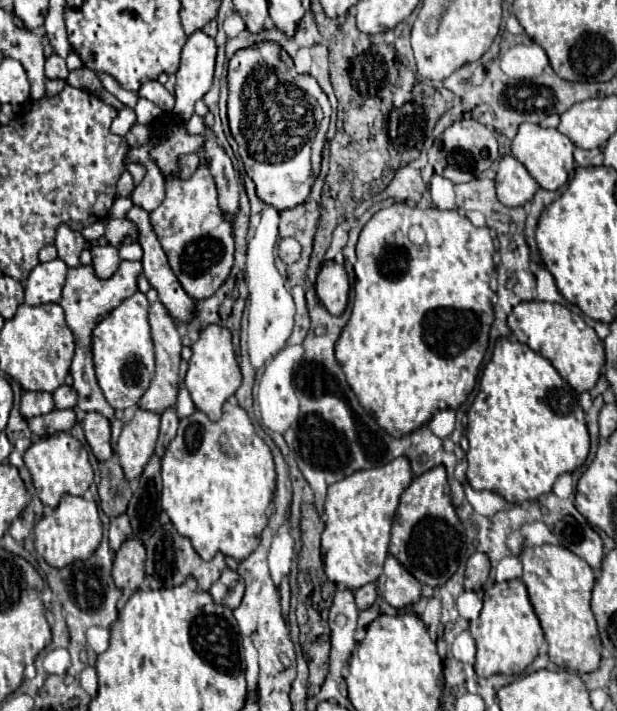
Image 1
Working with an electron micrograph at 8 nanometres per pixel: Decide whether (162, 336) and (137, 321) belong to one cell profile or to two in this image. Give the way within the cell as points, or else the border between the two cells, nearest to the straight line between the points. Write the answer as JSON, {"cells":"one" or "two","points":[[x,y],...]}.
{"cells":"two","points":[[137,406],[142,395],[150,388],[155,375],[155,349],[151,338],[147,294]]}

